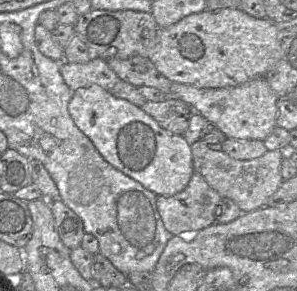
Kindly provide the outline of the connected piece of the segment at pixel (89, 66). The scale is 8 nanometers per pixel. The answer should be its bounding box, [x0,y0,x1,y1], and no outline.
[59,57,120,92]

